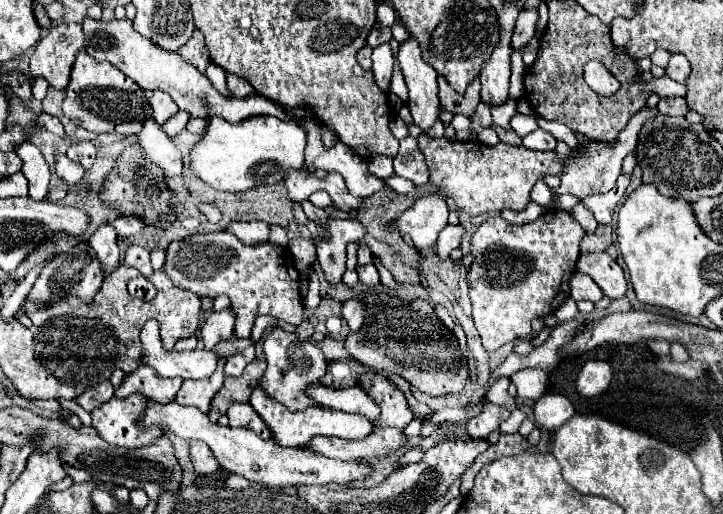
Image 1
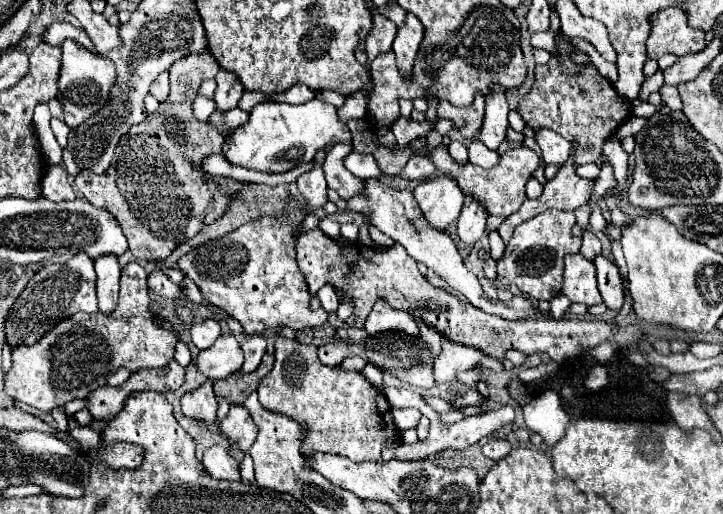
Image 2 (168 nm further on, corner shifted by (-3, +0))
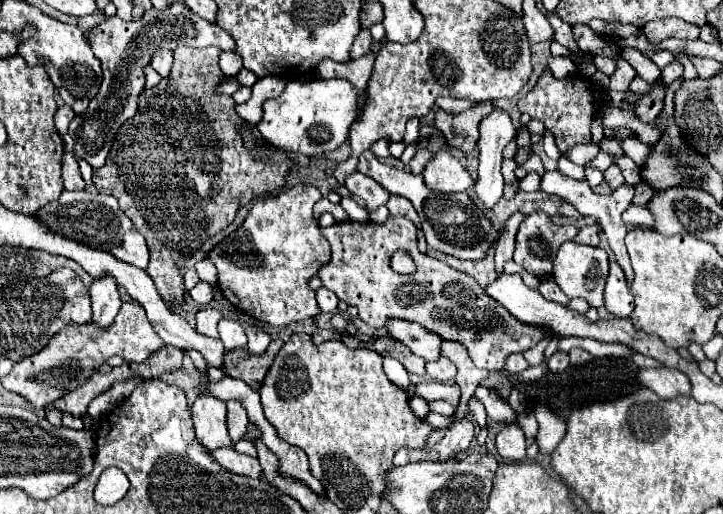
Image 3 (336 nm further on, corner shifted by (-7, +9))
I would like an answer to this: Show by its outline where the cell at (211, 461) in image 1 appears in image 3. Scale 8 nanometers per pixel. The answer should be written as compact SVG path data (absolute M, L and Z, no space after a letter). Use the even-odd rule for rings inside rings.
M234 447L216 449L216 451L212 451L212 457L230 473L252 477L252 479L258 479L262 475L262 467L260 467L258 459L242 455L238 451L234 451Z

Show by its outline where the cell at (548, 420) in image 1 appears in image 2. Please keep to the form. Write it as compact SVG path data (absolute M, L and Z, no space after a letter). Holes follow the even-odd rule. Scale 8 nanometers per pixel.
M544 390L524 406L524 420L532 432L540 434L546 444L554 446L564 436L570 416L562 406L560 394L554 390Z

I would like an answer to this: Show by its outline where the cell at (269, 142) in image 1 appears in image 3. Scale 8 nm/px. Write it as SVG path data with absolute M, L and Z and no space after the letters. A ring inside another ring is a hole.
M344 79L288 81L282 95L264 103L264 119L256 125L270 145L308 157L338 149L348 139L348 127L358 117L360 103L366 103L366 91L356 91Z

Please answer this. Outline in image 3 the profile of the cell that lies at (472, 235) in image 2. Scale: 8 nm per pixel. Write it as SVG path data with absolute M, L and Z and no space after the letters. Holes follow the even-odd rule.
M494 109L486 119L480 123L480 167L478 167L478 181L476 193L480 201L490 209L494 203L504 195L504 179L500 173L502 165L502 149L514 139L516 131L510 123L510 117L502 109Z

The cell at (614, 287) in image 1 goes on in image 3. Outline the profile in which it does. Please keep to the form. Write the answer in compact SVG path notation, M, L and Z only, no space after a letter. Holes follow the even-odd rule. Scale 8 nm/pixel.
M610 263L610 275L604 289L604 307L614 317L630 317L634 309L634 297L630 293L630 287L626 285L624 271L618 267L618 263Z

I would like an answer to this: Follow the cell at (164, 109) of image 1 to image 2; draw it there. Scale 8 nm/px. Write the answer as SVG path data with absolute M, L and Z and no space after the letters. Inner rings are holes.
M162 72L150 86L150 94L158 100L158 102L164 102L168 98L168 92L170 92L170 86L168 86L168 72Z

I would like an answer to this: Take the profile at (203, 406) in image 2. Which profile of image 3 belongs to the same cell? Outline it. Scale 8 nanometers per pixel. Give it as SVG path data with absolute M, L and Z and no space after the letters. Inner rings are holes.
M200 395L192 405L192 421L194 421L194 433L196 439L208 449L220 449L220 447L232 447L228 429L226 429L226 403L210 397Z

